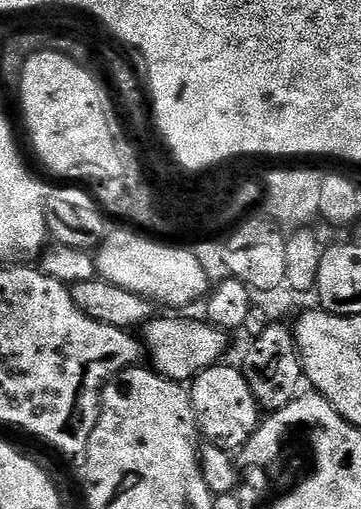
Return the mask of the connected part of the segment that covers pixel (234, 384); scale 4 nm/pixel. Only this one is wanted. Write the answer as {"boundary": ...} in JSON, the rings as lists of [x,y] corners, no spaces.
{"boundary":[[[216,365],[199,372],[190,380],[189,390],[193,401],[193,413],[200,436],[206,442],[232,453],[238,452],[249,441],[261,422],[261,408],[249,389],[249,381],[238,366]]]}

